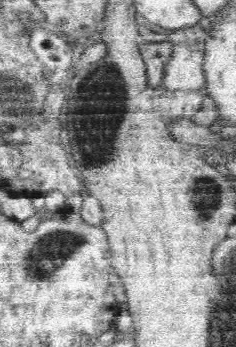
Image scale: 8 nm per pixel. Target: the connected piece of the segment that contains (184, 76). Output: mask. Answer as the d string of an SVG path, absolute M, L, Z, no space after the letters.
M201 18L190 26L168 29L168 39L174 46L174 54L167 64L167 77L161 90L190 92L208 86L203 66L211 18Z

